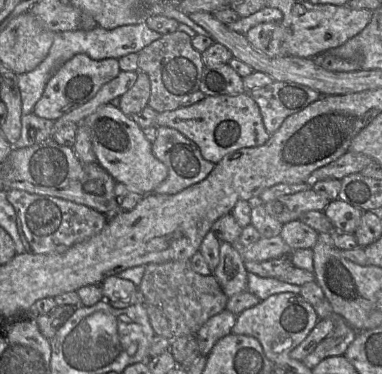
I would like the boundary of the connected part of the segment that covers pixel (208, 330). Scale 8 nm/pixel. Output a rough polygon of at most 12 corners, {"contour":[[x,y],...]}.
{"contour":[[224,310],[196,333],[207,356],[216,342],[231,333],[237,315]]}

